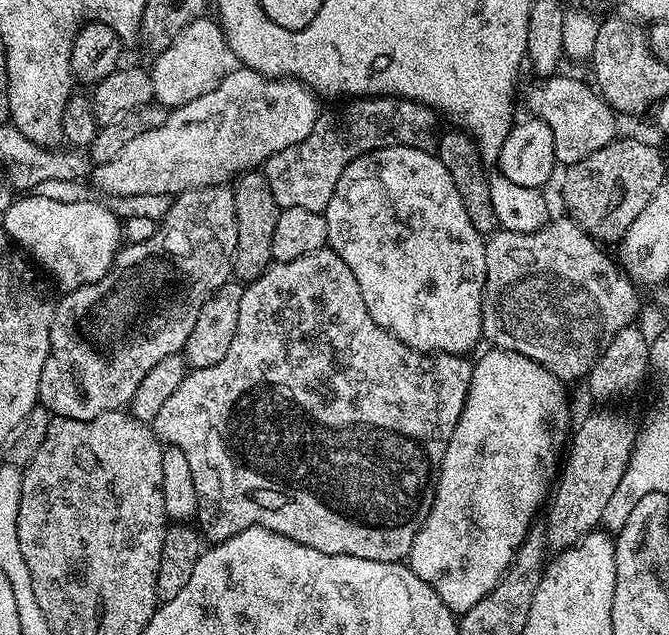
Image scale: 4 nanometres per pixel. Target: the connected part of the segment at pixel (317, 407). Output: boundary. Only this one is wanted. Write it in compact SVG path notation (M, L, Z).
M325 246L319 248L314 254L294 258L294 262L282 262L281 264L273 262L269 264L268 269L258 279L251 281L245 287L242 302L238 304L238 330L234 330L234 342L230 342L230 350L226 350L226 358L222 358L222 362L218 362L218 366L210 366L208 369L191 369L188 375L185 376L182 386L178 386L178 390L174 390L173 396L162 405L162 410L158 410L158 418L152 420L150 427L156 433L157 438L160 439L161 445L182 450L182 454L186 454L186 458L190 461L190 474L194 474L194 490L198 494L196 520L205 541L219 542L247 528L265 528L271 532L282 534L302 546L310 546L322 554L353 556L354 558L366 558L370 562L399 564L407 561L410 550L414 546L414 538L418 534L422 522L426 522L426 518L430 514L430 506L434 502L436 479L440 473L442 458L446 458L446 446L450 446L450 434L454 434L454 426L458 426L458 418L462 418L462 408L466 406L466 394L470 390L473 361L468 359L467 355L451 356L445 352L435 354L419 352L410 346L406 346L398 338L394 338L394 334L390 334L382 326L378 326L378 322L374 322L374 318L370 318L370 310L366 310L366 302L362 302L362 290L358 290L358 281L354 278L350 266L346 266L346 262L342 262L342 258L338 258L338 254L332 251L331 247Z

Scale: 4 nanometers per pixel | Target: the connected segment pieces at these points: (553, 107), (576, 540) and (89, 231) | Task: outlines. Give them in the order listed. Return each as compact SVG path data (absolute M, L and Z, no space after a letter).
M557 74L536 82L528 92L528 108L535 119L546 122L550 126L550 134L554 134L554 154L560 166L582 162L594 150L602 150L610 141L617 139L617 113L604 101L604 97L591 83L583 84L572 76Z
M592 412L577 426L576 433L570 436L570 443L567 445L568 458L565 462L563 459L562 471L555 481L554 491L550 496L550 507L547 509L549 512L546 535L549 549L553 553L559 554L567 548L575 548L585 536L601 527L606 502L610 502L610 497L614 494L614 489L618 487L622 474L626 474L626 466L632 457L632 447L636 445L637 435L637 425L632 425L631 418L623 416L620 412Z
M24 194L13 199L10 210L2 213L2 226L8 237L12 239L13 245L27 253L45 273L48 271L47 275L53 281L56 279L60 284L68 284L64 286L69 289L81 288L84 284L93 284L101 280L112 268L112 261L116 259L116 255L122 247L121 217L117 216L111 207L102 208L88 203L54 202L54 198Z

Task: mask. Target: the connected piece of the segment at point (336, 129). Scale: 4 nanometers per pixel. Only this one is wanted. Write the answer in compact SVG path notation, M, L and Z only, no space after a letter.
M369 96L351 101L348 116L344 112L321 111L314 122L314 130L302 138L300 144L278 150L262 166L266 182L270 182L270 194L281 208L302 206L302 210L323 212L334 198L334 186L338 178L354 158L392 144L410 146L423 152L435 149L437 113L413 100L401 100L391 96Z

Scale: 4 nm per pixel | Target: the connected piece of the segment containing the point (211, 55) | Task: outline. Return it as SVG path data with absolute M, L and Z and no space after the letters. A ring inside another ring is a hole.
M208 19L190 22L190 26L182 29L178 38L174 38L171 46L155 57L156 61L150 67L155 103L169 110L178 108L181 104L197 100L202 94L210 94L210 90L222 82L227 72L232 71L237 63L236 55L230 50L219 23L215 19Z

